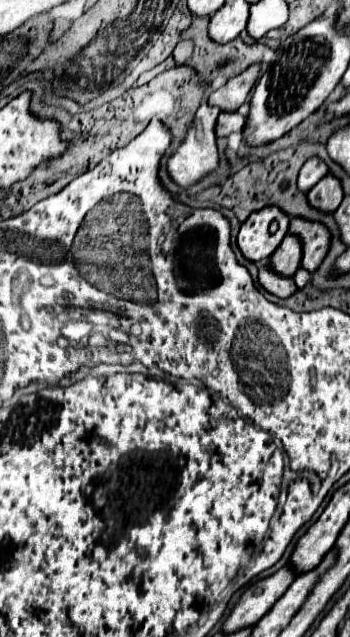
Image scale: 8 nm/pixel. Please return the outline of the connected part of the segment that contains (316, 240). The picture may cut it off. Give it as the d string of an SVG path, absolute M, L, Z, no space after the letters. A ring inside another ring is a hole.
M291 220L289 232L297 234L303 240L303 260L301 266L309 272L315 272L323 258L329 252L331 246L331 232L323 222L313 222L313 220Z

